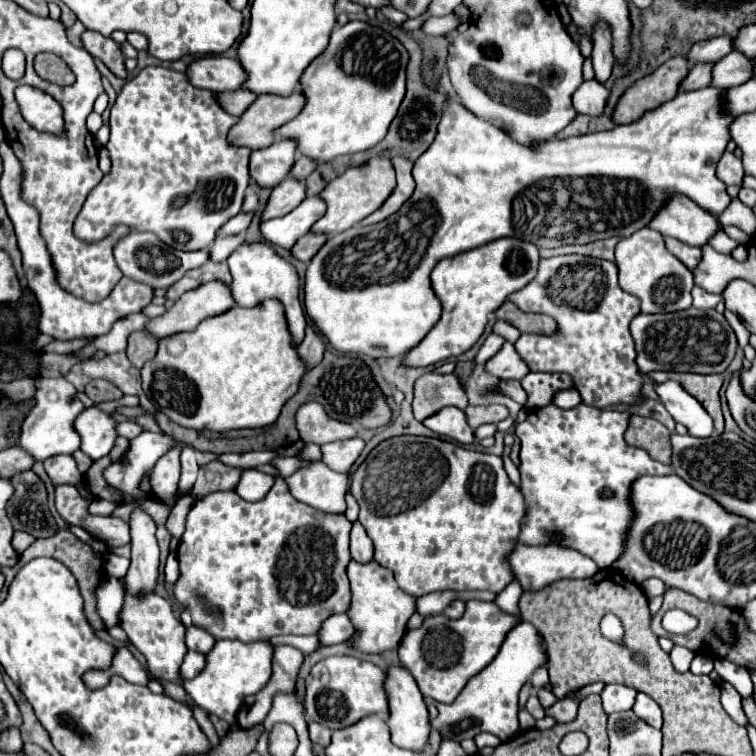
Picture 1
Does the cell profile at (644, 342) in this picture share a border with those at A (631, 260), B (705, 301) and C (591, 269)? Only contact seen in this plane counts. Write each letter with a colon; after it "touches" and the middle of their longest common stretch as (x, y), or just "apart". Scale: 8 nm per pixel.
A: touches (665, 312)
B: touches (702, 308)
C: touches (634, 343)

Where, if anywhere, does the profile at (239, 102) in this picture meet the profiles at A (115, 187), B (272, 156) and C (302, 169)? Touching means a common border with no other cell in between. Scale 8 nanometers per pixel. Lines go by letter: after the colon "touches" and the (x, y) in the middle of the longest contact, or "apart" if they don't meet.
A: touches (224, 108)
B: apart
C: apart

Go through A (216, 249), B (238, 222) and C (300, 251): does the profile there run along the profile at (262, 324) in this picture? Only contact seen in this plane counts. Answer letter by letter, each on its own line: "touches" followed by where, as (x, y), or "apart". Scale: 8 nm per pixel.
A: apart
B: apart
C: apart

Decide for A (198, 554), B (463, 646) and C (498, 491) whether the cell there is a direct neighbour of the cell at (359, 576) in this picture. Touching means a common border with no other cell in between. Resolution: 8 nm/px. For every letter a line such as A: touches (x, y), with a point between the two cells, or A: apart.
A: touches (349, 585)
B: touches (401, 638)
C: touches (394, 579)

